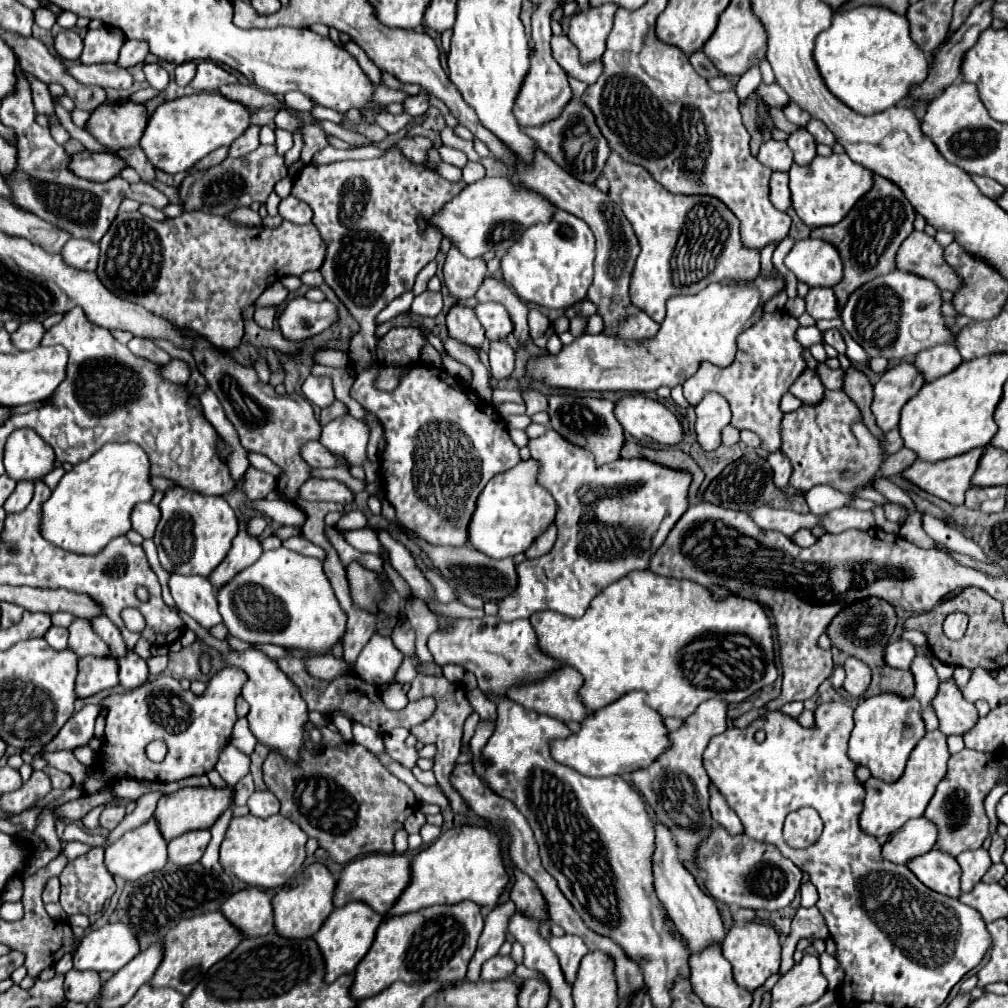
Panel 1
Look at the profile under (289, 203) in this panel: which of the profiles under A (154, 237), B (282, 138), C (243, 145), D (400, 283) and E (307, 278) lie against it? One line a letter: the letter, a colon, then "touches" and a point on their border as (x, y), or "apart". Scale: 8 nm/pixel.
A: touches (295, 223)
B: apart
C: apart
D: touches (307, 204)
E: apart

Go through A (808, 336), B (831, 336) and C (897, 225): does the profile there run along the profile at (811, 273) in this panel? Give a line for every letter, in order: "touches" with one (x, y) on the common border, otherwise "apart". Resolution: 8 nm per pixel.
A: apart
B: apart
C: touches (839, 254)

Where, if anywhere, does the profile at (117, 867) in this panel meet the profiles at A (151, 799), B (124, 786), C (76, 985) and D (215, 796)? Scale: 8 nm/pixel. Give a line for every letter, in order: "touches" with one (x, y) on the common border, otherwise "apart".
A: touches (129, 830)
B: apart
C: apart
D: touches (159, 830)

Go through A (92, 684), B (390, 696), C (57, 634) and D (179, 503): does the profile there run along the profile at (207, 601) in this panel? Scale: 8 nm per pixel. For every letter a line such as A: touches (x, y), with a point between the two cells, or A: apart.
A: apart
B: apart
C: apart
D: touches (189, 575)

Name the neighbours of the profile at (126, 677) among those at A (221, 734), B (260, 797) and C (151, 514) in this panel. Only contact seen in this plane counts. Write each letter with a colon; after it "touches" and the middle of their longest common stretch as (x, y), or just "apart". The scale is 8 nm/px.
A: touches (138, 686)
B: apart
C: apart

